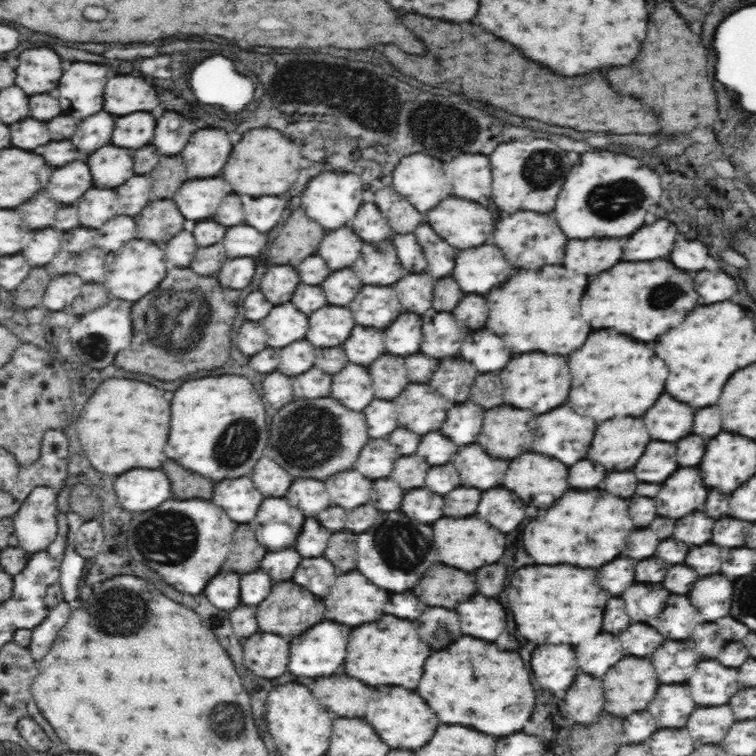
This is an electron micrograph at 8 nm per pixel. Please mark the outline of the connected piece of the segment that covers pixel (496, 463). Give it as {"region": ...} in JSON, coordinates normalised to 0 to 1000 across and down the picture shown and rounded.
{"region":[[[619,587],[608,593],[595,608],[606,619],[614,643],[627,643],[635,648],[646,648],[661,643],[667,635],[667,624],[672,622],[669,608],[656,608],[646,603],[632,587]]]}

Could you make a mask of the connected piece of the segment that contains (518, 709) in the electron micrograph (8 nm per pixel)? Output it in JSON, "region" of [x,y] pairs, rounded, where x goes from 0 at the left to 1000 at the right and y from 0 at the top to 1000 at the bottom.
{"region":[[[611,841],[590,860],[574,862],[561,881],[561,894],[553,907],[556,921],[569,931],[569,937],[579,944],[587,958],[619,958],[632,968],[648,974],[672,974],[677,968],[688,968],[693,955],[701,952],[706,942],[706,910],[701,902],[701,889],[696,886],[685,862],[659,860],[656,852],[643,847],[630,847],[624,841]]]}

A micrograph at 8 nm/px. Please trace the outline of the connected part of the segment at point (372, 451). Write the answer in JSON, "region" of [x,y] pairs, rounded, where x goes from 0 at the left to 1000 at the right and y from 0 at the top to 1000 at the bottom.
{"region":[[[492,579],[476,598],[468,619],[487,632],[511,632],[519,624],[526,601],[508,579]]]}

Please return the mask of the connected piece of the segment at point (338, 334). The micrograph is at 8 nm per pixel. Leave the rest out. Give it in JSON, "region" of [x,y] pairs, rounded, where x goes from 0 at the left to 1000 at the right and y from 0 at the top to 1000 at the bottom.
{"region":[[[429,405],[410,418],[410,434],[405,450],[410,450],[415,458],[439,460],[452,455],[463,444],[468,429],[471,426],[460,407]]]}

